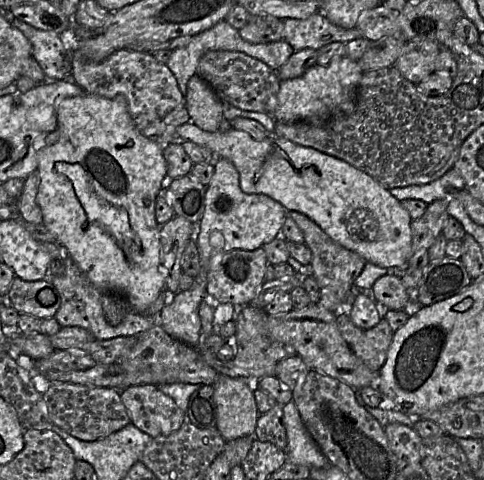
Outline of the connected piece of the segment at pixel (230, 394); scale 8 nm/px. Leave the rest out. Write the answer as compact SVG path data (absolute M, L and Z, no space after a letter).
M219 374L214 384L216 428L226 442L254 435L261 415L256 405L254 389L254 382L250 379Z

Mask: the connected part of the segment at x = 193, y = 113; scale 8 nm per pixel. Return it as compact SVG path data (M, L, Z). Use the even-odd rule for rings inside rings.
M194 75L187 83L185 108L191 121L200 129L216 132L224 119L224 103L213 89L198 75Z

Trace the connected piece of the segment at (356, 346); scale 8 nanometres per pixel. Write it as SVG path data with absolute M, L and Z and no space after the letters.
M346 311L335 312L339 331L351 351L371 370L379 371L392 344L394 330L385 319L370 329L357 327Z

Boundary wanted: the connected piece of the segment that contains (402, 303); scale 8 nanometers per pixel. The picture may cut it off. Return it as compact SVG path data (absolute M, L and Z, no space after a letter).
M394 271L378 278L366 293L384 310L403 310L409 304L409 292Z

